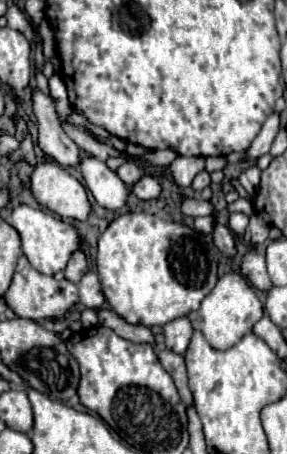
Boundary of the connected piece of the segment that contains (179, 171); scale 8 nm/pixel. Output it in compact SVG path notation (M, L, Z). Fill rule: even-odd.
M178 155L170 163L170 171L172 171L174 183L178 187L190 187L192 179L200 171L204 171L204 157L182 157L182 155Z

